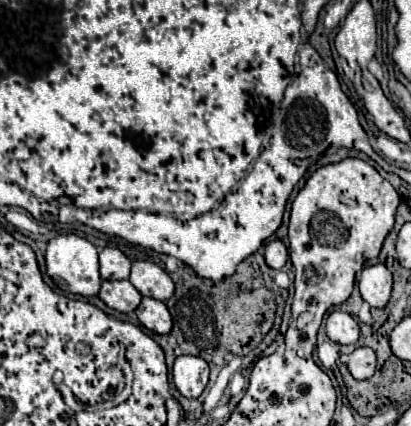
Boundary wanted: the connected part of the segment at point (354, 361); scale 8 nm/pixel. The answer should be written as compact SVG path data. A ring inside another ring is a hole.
M356 348L348 356L348 370L356 380L366 380L376 370L376 354L372 348Z

